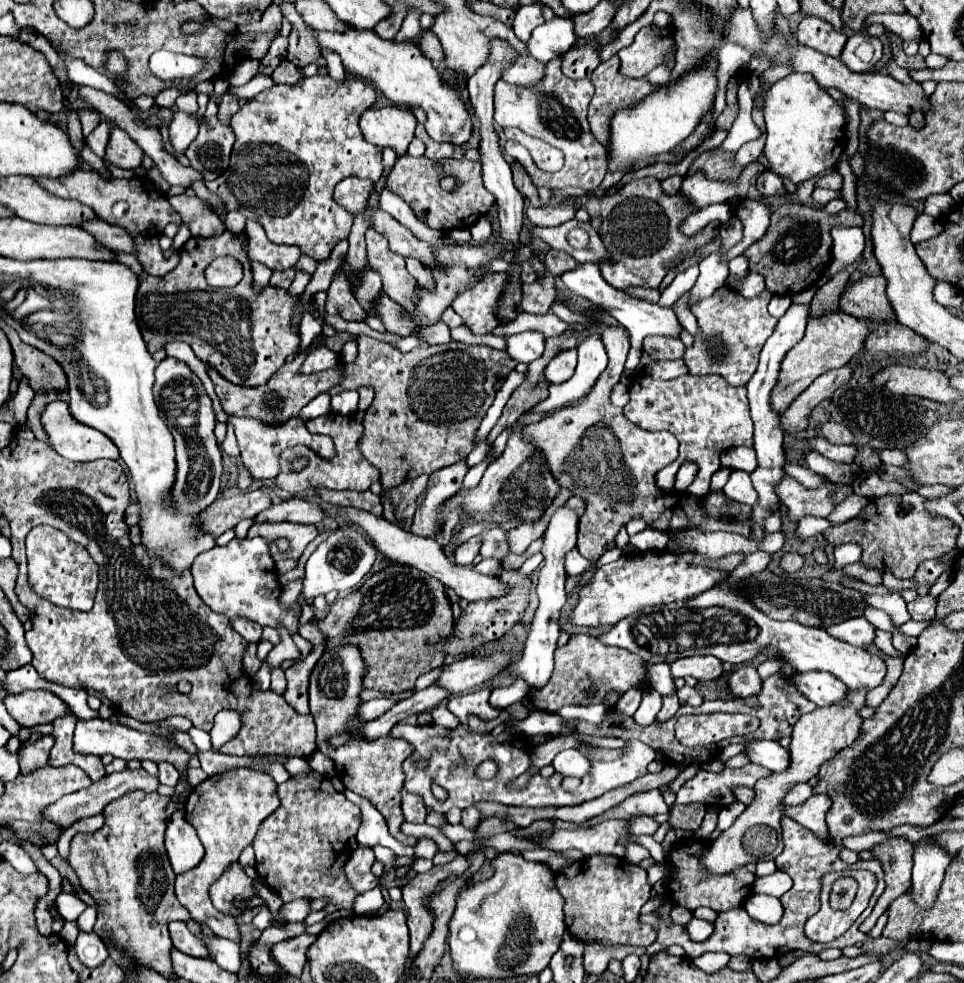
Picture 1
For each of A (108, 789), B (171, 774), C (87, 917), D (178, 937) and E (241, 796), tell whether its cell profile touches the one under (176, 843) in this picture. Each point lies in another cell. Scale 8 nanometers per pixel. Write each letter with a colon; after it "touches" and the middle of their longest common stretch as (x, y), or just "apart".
A: apart
B: apart
C: apart
D: apart
E: touches (198, 839)

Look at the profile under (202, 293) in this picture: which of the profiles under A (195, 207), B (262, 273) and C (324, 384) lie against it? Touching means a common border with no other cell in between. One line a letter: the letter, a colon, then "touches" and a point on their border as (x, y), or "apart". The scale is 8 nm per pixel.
A: touches (208, 235)
B: touches (253, 278)
C: touches (245, 385)

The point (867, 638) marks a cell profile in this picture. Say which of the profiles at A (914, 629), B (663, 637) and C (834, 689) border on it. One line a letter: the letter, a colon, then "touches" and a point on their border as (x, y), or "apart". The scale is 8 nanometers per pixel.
A: apart
B: touches (842, 640)
C: apart

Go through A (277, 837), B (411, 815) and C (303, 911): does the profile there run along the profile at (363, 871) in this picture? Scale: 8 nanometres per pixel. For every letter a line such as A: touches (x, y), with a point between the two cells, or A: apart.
A: touches (346, 874)
B: apart
C: apart

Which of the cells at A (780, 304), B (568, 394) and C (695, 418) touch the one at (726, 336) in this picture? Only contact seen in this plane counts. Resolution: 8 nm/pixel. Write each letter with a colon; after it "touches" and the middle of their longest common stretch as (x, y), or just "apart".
A: touches (768, 310)
B: apart
C: touches (717, 374)

